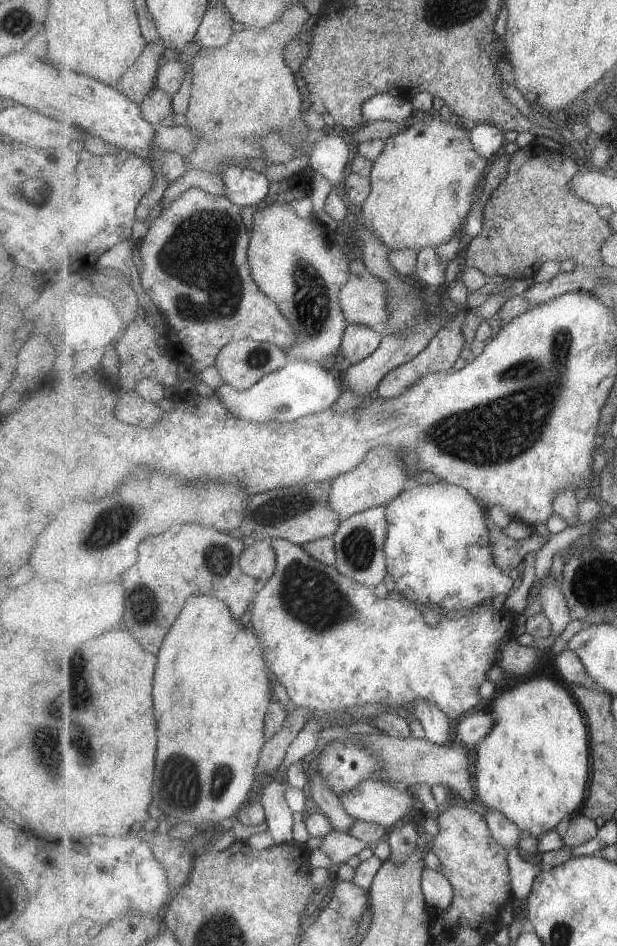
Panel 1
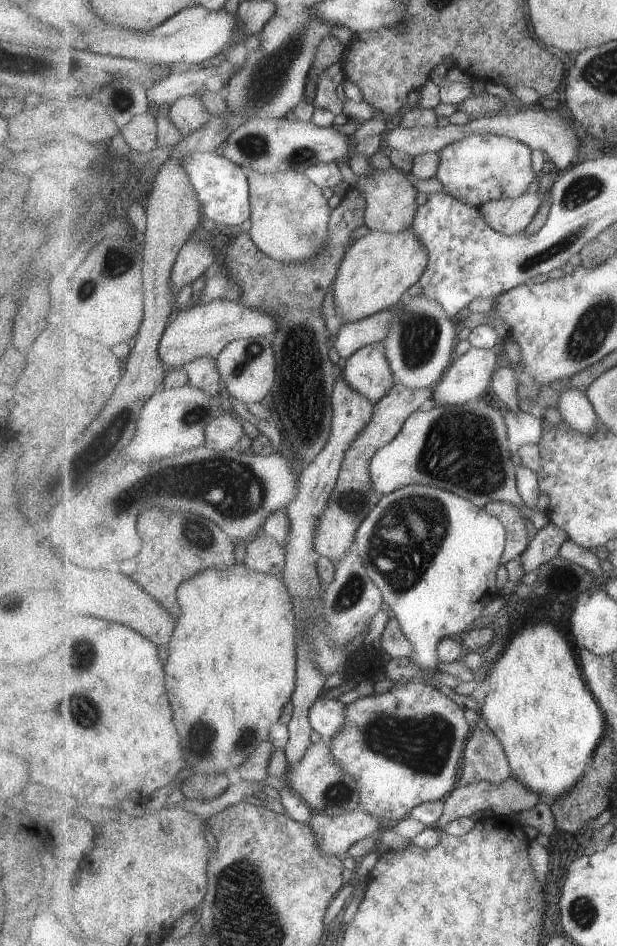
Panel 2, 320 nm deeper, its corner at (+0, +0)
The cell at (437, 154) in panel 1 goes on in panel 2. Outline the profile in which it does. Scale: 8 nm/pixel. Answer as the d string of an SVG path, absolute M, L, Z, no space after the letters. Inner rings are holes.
M413 225L399 234L370 231L355 240L340 264L333 284L333 301L340 324L356 323L397 306L407 290L420 282L428 262L428 251L414 233Z

